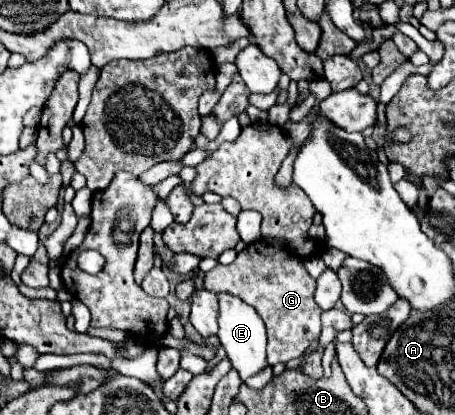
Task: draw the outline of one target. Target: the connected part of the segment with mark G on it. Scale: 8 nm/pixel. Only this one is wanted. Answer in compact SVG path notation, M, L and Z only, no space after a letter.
M265 241L251 243L237 253L231 265L217 265L205 275L205 289L231 293L253 305L267 327L269 365L287 363L299 357L321 333L321 307L313 301L315 279L305 271L301 259L291 259L285 249L275 249Z

